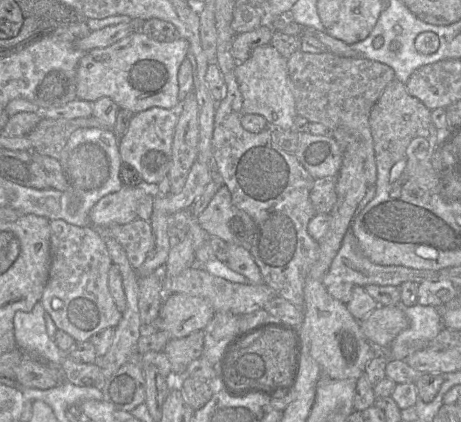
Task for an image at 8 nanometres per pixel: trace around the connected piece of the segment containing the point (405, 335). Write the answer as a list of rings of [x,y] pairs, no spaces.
[[[433,306],[403,307],[409,326],[390,343],[390,359],[404,360],[422,350],[444,328],[440,312]]]

